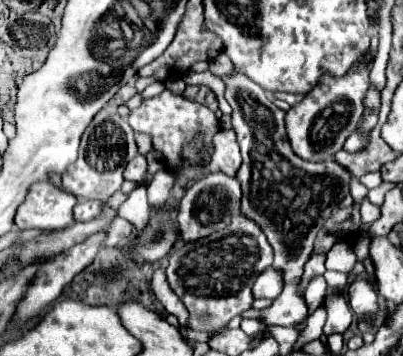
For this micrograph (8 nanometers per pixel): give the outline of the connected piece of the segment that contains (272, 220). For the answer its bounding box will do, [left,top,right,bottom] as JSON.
[222,71,350,333]

